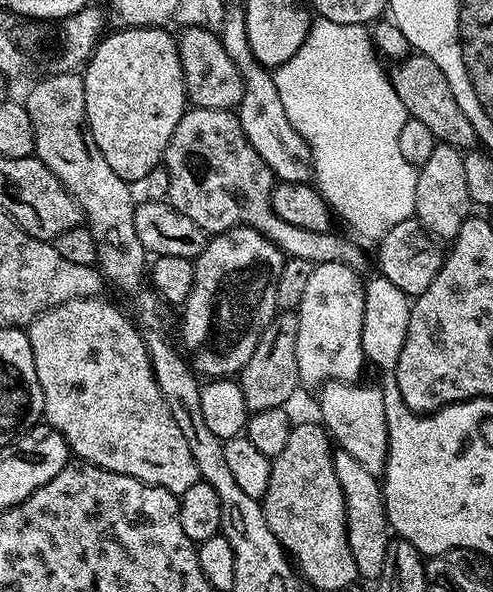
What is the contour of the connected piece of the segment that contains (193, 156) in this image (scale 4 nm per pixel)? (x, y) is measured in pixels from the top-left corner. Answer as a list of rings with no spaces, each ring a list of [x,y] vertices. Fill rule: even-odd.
[[[186,108],[165,149],[163,166],[170,173],[168,203],[183,213],[208,235],[226,233],[238,225],[248,225],[268,237],[286,258],[307,259],[313,265],[341,261],[352,269],[365,271],[371,257],[357,245],[333,237],[332,232],[312,233],[280,221],[269,207],[275,178],[263,159],[251,147],[236,112],[228,109]]]

